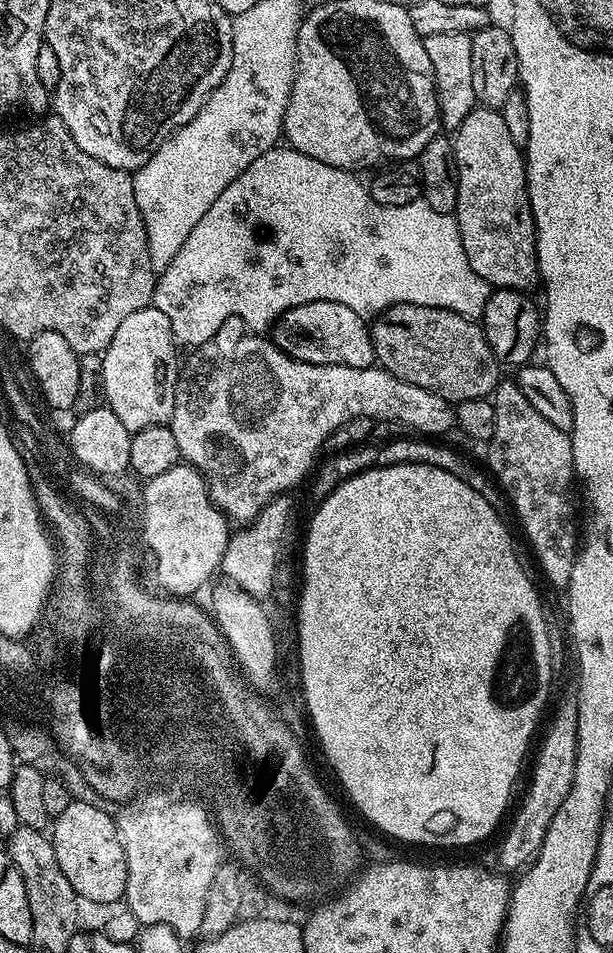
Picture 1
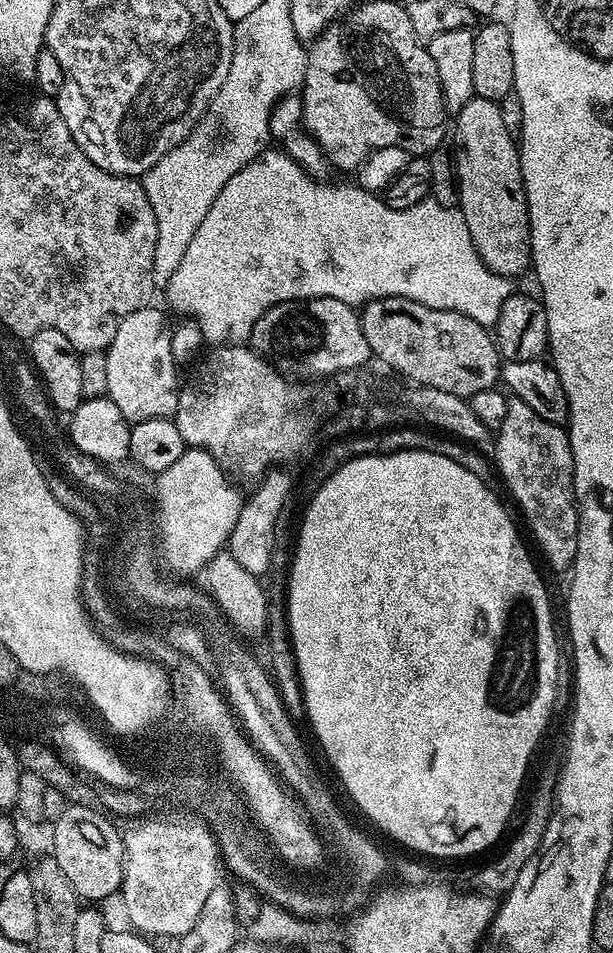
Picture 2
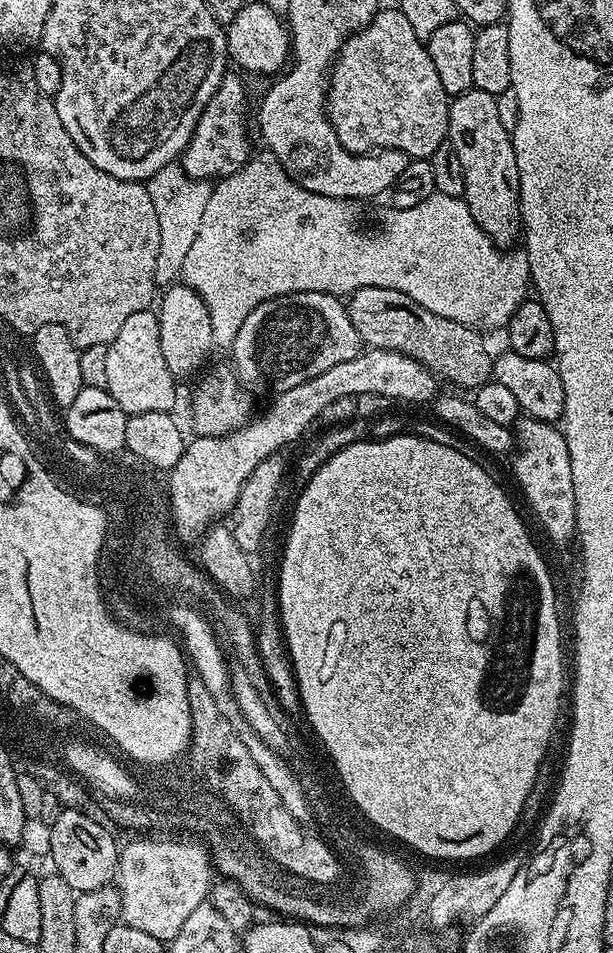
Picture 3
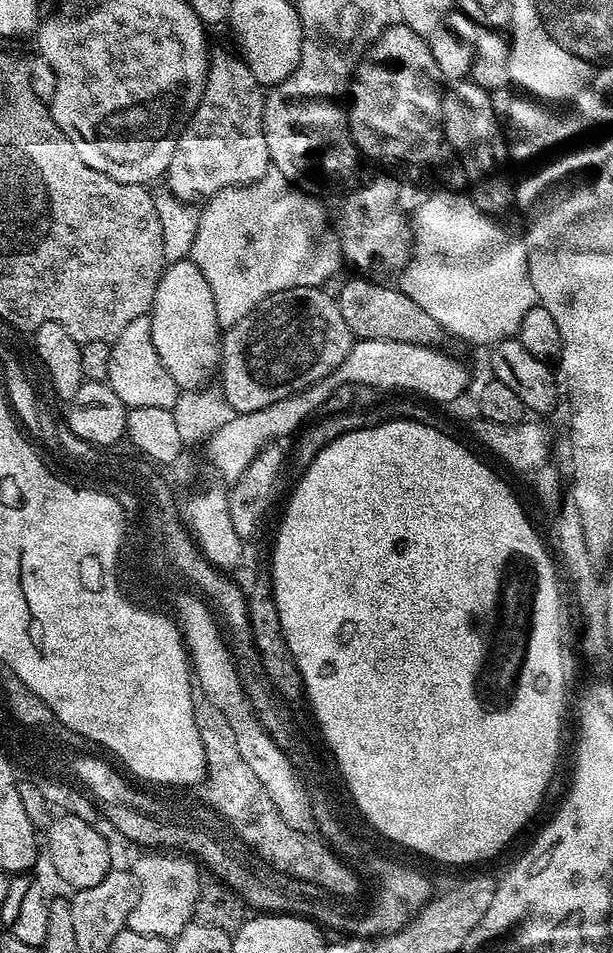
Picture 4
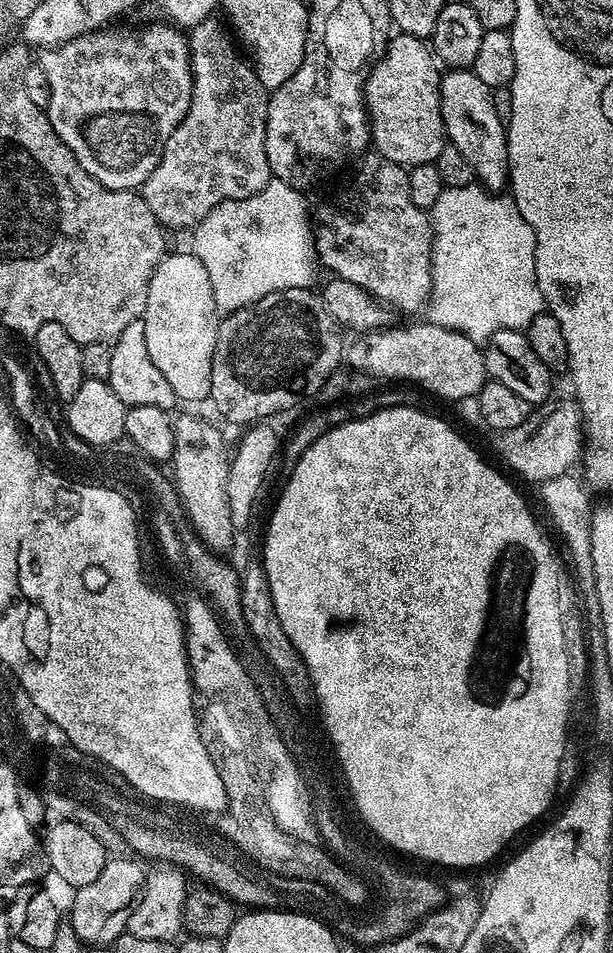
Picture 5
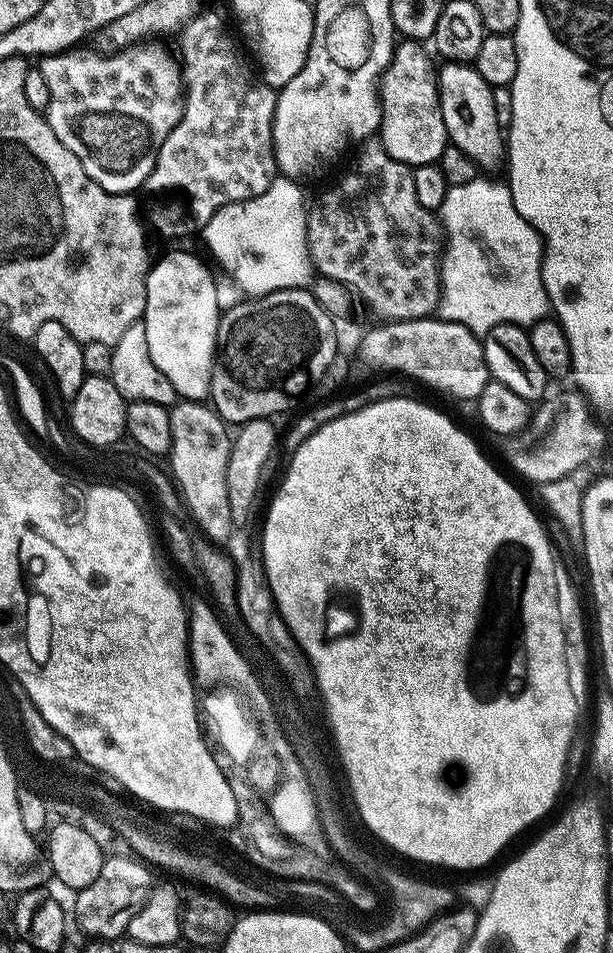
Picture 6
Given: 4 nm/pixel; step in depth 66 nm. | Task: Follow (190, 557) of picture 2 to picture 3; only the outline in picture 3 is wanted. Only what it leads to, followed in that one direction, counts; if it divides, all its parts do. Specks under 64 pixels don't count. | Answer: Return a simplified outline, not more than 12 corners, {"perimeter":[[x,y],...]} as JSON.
{"perimeter":[[365,347],[196,436],[167,473],[177,541],[231,513],[254,466],[347,396],[435,401],[417,360]]}

